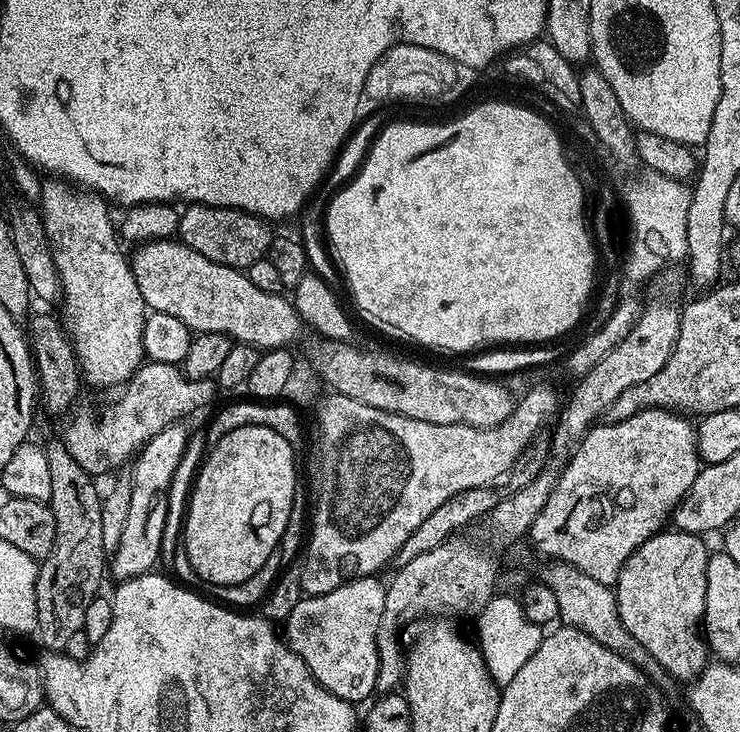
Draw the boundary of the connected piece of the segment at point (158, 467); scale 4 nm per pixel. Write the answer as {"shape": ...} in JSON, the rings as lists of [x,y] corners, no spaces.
{"shape":[[[177,422],[158,430],[158,434],[154,434],[154,438],[150,438],[150,442],[146,442],[134,458],[130,468],[130,511],[126,517],[126,526],[122,529],[122,539],[118,541],[118,550],[110,553],[110,576],[111,579],[113,576],[113,581],[138,578],[157,567],[160,551],[164,548],[164,531],[168,528],[168,495],[172,492],[172,479],[188,448],[186,425]]]}

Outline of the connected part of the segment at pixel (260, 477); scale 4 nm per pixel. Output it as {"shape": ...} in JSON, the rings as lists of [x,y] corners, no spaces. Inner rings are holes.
{"shape":[[[242,426],[241,429],[233,430],[226,434],[217,444],[211,445],[207,449],[208,457],[204,460],[204,465],[200,468],[200,473],[196,476],[196,485],[192,488],[192,497],[188,500],[188,513],[184,516],[184,556],[188,559],[188,564],[205,580],[208,586],[213,584],[241,584],[246,582],[262,566],[266,566],[266,558],[270,558],[272,552],[280,547],[280,539],[290,522],[290,514],[297,507],[296,504],[296,452],[293,441],[282,438],[280,429],[270,426]]]}

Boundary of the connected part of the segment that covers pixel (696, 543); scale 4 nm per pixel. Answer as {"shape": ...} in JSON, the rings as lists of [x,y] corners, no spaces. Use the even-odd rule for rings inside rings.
{"shape":[[[661,530],[657,536],[652,536],[646,542],[642,542],[642,546],[638,546],[638,550],[634,550],[634,554],[630,554],[630,558],[626,558],[626,562],[622,566],[622,570],[618,574],[614,585],[616,605],[618,606],[618,614],[620,615],[622,626],[626,626],[626,630],[630,630],[632,637],[660,663],[661,669],[663,669],[665,673],[669,672],[670,675],[677,676],[680,680],[691,682],[695,680],[710,663],[710,649],[706,643],[705,637],[702,635],[704,611],[706,610],[706,566],[708,565],[710,548],[707,548],[707,546],[700,541],[703,539],[701,539],[697,533],[681,532],[679,530],[668,531],[669,530]]]}

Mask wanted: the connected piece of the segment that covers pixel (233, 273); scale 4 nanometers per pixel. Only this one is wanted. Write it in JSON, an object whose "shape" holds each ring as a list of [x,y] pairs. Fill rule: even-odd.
{"shape":[[[179,239],[154,240],[135,249],[130,263],[145,309],[178,318],[192,333],[229,336],[233,342],[267,350],[288,348],[300,336],[302,321],[287,295],[266,294],[250,282],[247,271],[202,258]]]}

